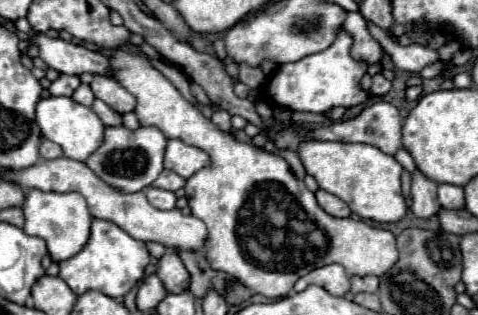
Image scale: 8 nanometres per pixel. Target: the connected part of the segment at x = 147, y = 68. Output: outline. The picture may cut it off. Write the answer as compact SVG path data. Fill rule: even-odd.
M119 49L109 55L109 65L113 71L113 79L117 79L137 99L135 113L143 127L157 127L167 139L181 139L187 145L199 147L209 155L211 163L187 179L185 197L189 201L191 213L207 225L205 257L213 269L229 273L253 293L265 295L269 299L279 299L289 295L299 277L323 265L339 263L351 277L381 277L387 269L391 269L391 265L395 265L397 249L395 235L391 231L367 225L363 219L357 217L337 219L325 213L315 201L315 195L305 187L305 183L293 175L285 159L267 153L265 149L259 149L255 145L243 143L233 133L217 129L215 123L207 119L195 103L189 103L179 93L179 89L151 65L147 55Z

